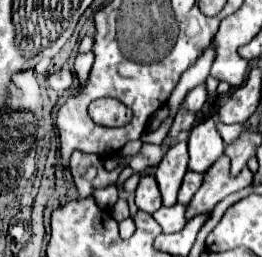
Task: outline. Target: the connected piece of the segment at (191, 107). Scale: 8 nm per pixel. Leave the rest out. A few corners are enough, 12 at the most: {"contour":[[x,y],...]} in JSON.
{"contour":[[200,84],[184,98],[180,108],[200,112],[206,98],[206,86]]}

